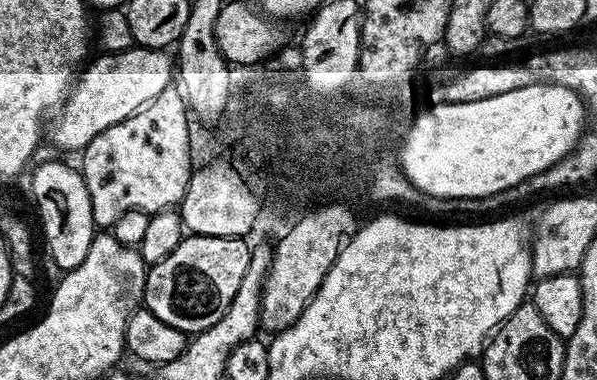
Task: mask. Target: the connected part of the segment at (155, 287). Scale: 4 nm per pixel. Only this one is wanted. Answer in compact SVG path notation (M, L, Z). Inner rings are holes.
M185 236L178 243L178 247L174 247L174 251L166 255L166 259L162 259L147 270L143 304L154 315L158 315L162 323L170 323L170 327L178 327L178 331L186 335L195 335L203 329L214 327L214 323L218 323L218 319L226 315L226 307L234 303L234 295L238 295L238 286L242 284L242 275L246 275L246 267L250 263L252 254L248 243L242 237Z

